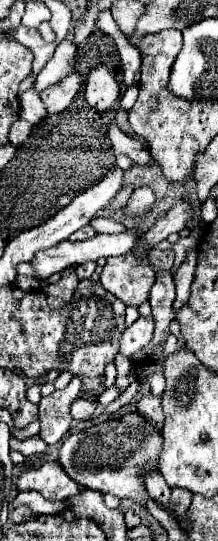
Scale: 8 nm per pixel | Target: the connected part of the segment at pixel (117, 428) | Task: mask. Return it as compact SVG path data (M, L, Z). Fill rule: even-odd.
M136 412L96 424L82 432L72 432L58 450L58 464L82 488L118 498L132 498L144 506L148 492L144 490L144 474L156 470L156 456L160 456L162 434Z

